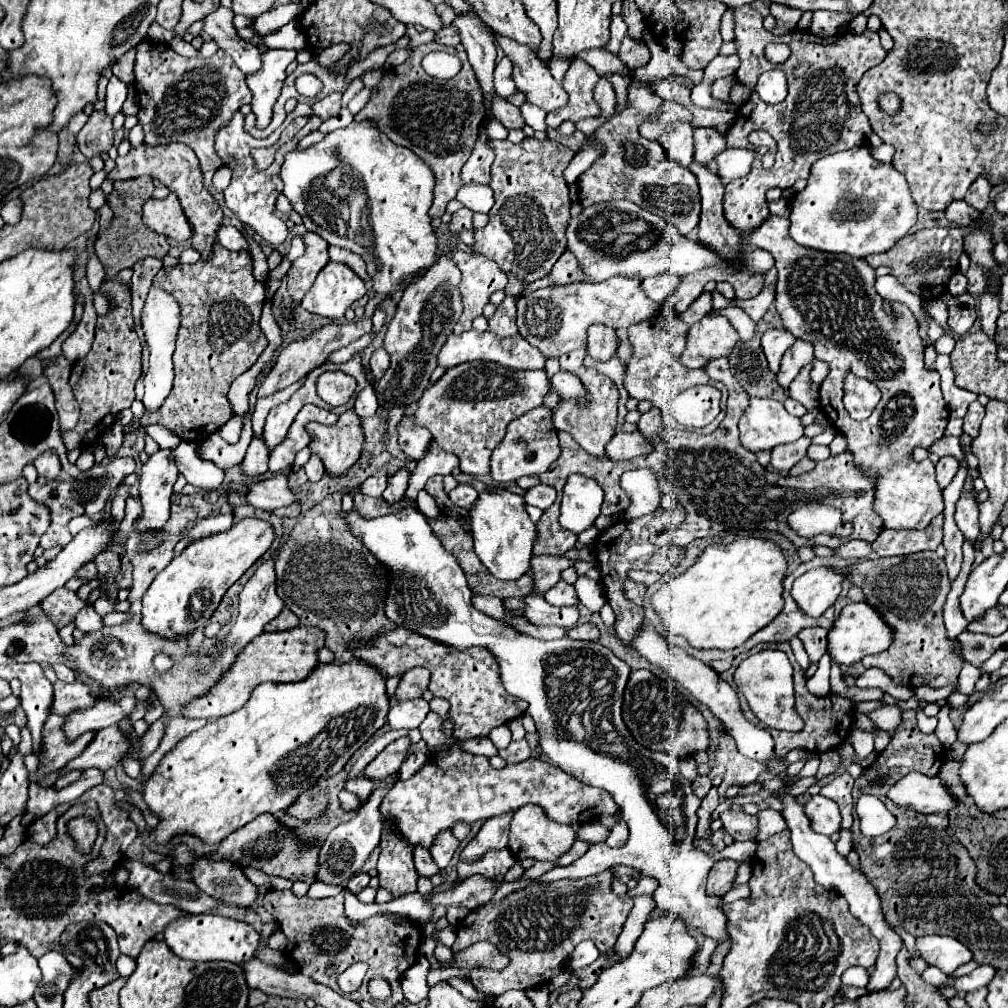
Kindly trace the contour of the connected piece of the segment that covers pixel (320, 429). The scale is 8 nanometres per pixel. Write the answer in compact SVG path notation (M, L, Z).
M348 409L340 415L336 425L308 423L308 435L312 435L312 443L308 445L312 453L316 453L330 475L344 475L362 453L364 445L364 429L362 419L354 409Z

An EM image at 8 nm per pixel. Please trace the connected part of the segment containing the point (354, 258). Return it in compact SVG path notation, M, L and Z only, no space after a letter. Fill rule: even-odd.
M330 247L330 259L332 261L338 261L338 263L344 263L348 265L352 271L356 271L356 275L366 281L366 285L372 285L372 279L368 279L368 271L366 271L366 263L364 259L360 259L360 255L352 253L352 251L346 251L346 249L340 249L340 247Z

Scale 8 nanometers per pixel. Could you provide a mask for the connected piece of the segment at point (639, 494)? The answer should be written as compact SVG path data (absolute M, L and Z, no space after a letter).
M648 469L626 471L620 479L620 485L630 497L630 507L624 513L625 519L636 519L636 517L648 515L660 505L662 491L654 471L648 471Z

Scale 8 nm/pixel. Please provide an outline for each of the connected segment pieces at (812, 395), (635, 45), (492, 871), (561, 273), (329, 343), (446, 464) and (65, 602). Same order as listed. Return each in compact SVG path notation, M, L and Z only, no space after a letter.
M806 365L798 375L796 375L796 379L790 383L790 387L788 387L788 395L794 399L794 401L800 401L806 409L814 409L814 407L818 407L818 385L816 383L812 383L810 381L810 365Z
M626 34L622 40L618 56L629 69L634 70L646 65L651 54L644 42L633 40Z
M504 847L500 851L488 851L488 855L484 855L484 859L476 859L476 863L458 863L458 877L460 881L464 881L466 877L474 875L474 873L482 873L490 879L498 879L502 881L504 873L516 863L516 859L510 855L510 851Z
M564 251L564 255L556 261L556 265L552 267L552 273L548 277L538 279L524 286L523 295L532 293L540 288L548 287L552 283L558 285L566 285L566 283L574 283L574 281L584 281L584 273L578 269L576 257L572 255L572 251Z
M362 317L362 319L350 321L350 323L330 323L330 325L322 327L322 329L318 329L318 331L314 331L314 335L310 335L308 339L300 339L296 343L290 343L286 349L280 351L280 355L278 355L276 363L272 365L270 373L264 377L262 387L258 391L258 397L272 395L272 393L276 393L276 391L292 385L294 381L298 381L300 377L304 377L312 369L320 367L332 351L346 347L348 343L356 341L358 337L362 337L364 333L370 333L370 331L372 331L372 319L370 317Z
M432 443L428 453L418 461L418 467L410 477L406 497L410 501L416 501L416 495L424 487L428 477L432 477L432 475L446 476L448 473L452 473L452 469L456 469L458 465L460 465L460 459L456 459L456 455L444 453L444 449L440 449L436 443Z
M56 589L52 595L48 595L42 603L40 603L40 609L46 617L50 617L58 629L66 627L68 623L74 623L76 619L76 613L80 609L84 609L86 605L94 603L96 599L100 597L100 591L98 589L92 589L88 601L80 599L76 591L68 591L68 589Z

